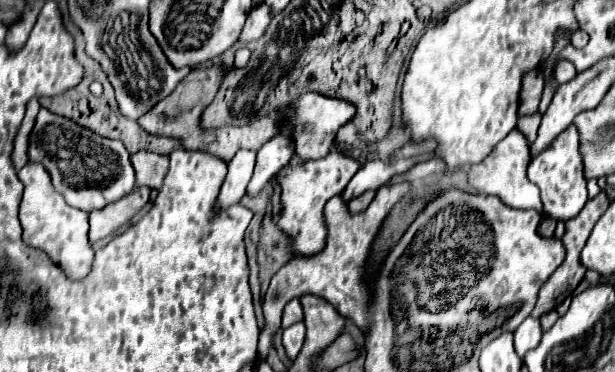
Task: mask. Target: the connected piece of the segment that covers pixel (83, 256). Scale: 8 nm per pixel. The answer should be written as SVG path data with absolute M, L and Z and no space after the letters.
M28 163L24 169L18 171L18 177L24 183L24 197L20 205L24 243L44 251L52 259L52 263L62 267L68 279L80 281L88 277L88 271L92 271L92 259L94 259L94 251L88 243L88 213L76 207L70 207L64 201L64 197L56 193L44 165Z

